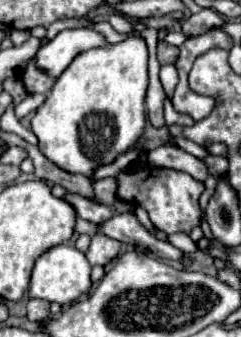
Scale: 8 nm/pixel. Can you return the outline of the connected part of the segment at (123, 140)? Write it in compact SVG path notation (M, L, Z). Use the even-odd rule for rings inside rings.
M129 38L119 44L109 44L79 54L67 66L67 70L57 78L45 104L35 112L31 120L31 130L39 140L37 148L61 170L91 178L99 166L111 164L119 154L133 148L143 136L145 120L147 120L145 118L147 84L149 84L147 46L143 46L141 38Z

